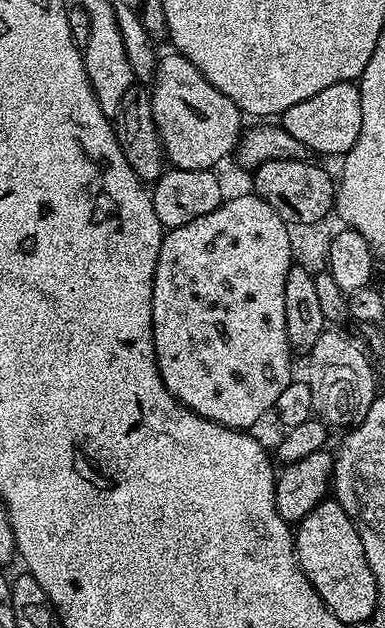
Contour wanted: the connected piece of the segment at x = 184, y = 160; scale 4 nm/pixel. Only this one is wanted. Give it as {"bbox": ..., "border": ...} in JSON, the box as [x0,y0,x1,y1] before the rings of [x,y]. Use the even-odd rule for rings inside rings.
{"bbox":[151,52,243,170],"border":[[[176,52],[162,53],[157,59],[157,76],[151,83],[151,93],[153,95],[153,115],[155,116],[155,128],[159,132],[159,140],[161,146],[165,149],[165,157],[170,167],[179,170],[213,170],[224,160],[225,157],[232,155],[236,151],[238,142],[241,141],[243,133],[243,115],[241,110],[227,96],[223,96],[223,92],[219,92],[219,88],[215,88],[215,84],[211,84],[207,80],[207,76],[203,76],[203,72],[199,72],[199,68],[195,68],[195,64],[191,64],[191,60],[187,60],[183,55]]]}

